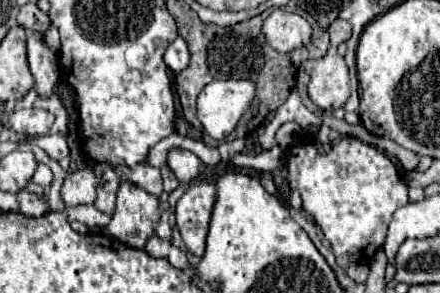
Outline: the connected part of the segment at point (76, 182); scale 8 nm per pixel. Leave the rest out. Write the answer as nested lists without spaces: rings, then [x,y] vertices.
[[[90,168],[78,170],[74,174],[70,174],[64,180],[62,186],[62,200],[66,202],[66,206],[76,206],[76,204],[92,204],[96,198],[96,188],[100,184],[100,178],[94,176],[94,172]]]

